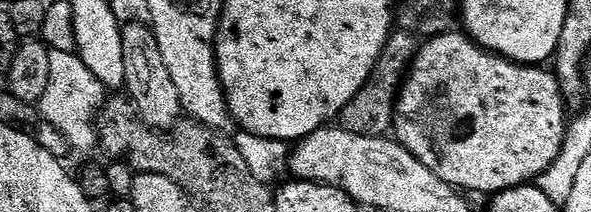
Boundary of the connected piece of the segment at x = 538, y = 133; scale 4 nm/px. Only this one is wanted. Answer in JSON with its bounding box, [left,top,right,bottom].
[395,33,570,196]

